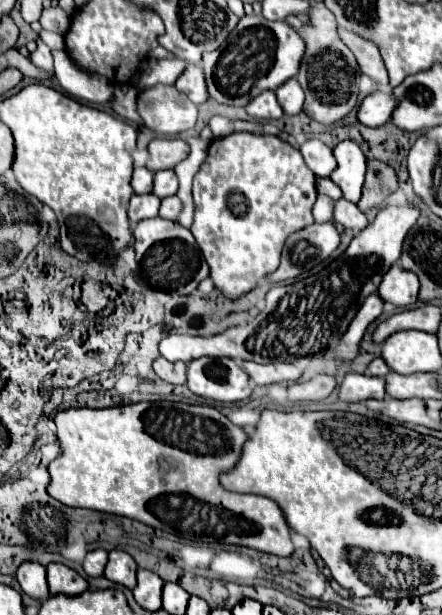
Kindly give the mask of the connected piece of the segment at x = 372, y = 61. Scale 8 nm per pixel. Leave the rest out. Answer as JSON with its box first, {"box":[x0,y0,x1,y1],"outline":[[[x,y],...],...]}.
{"box":[345,32,389,86],"outline":[[[349,32],[345,36],[345,44],[353,50],[359,66],[361,66],[361,72],[371,76],[379,86],[389,86],[389,76],[387,76],[387,70],[385,70],[385,64],[381,60],[381,54],[379,54],[379,48],[375,46],[375,42],[371,40],[365,40],[365,38],[359,38],[357,34]]]}

